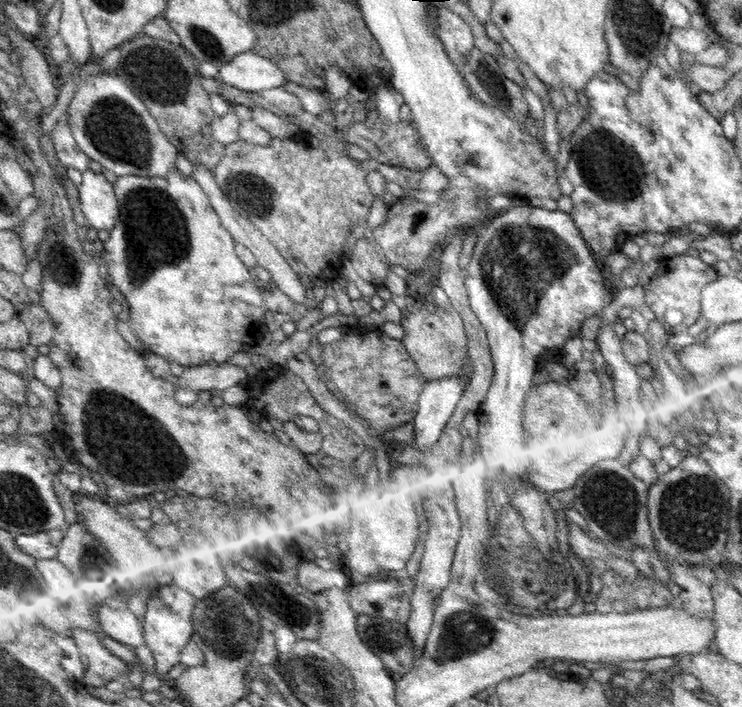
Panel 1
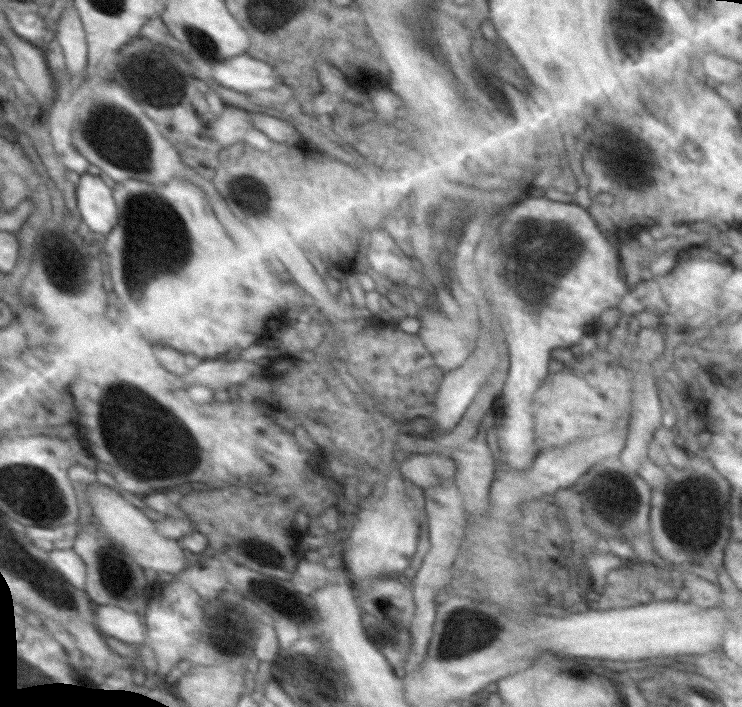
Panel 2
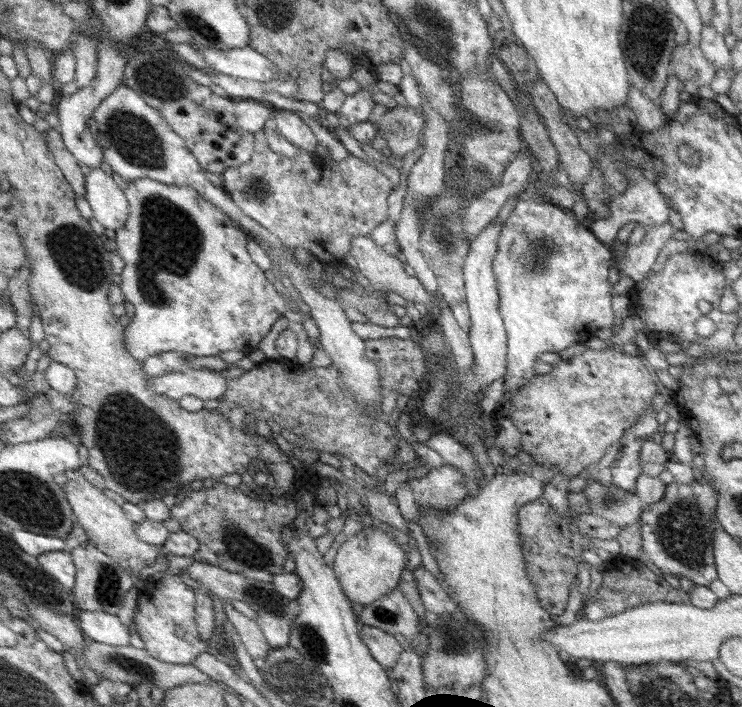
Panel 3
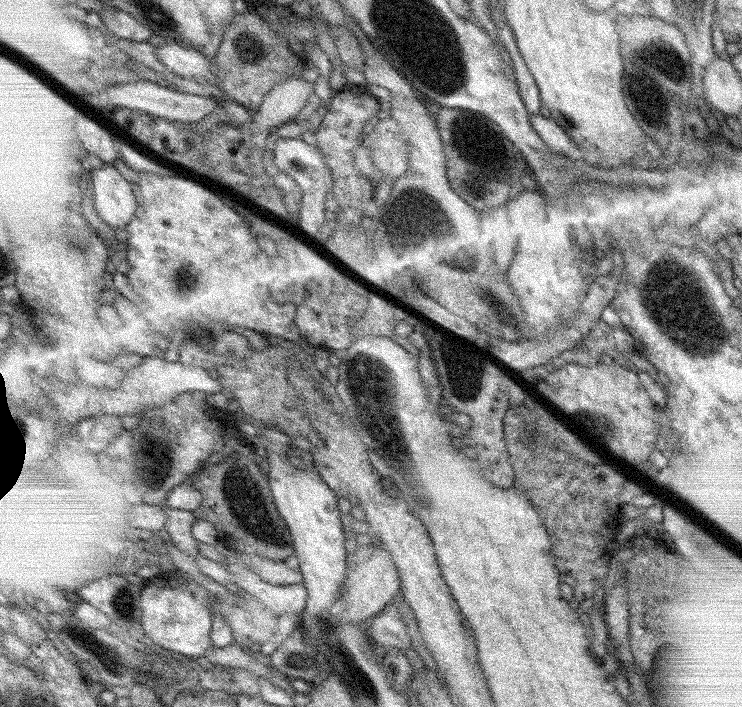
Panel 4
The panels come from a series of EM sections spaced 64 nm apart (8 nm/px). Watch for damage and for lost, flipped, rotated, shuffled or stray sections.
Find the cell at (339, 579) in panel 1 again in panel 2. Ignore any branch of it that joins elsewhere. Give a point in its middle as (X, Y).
(310, 577)

